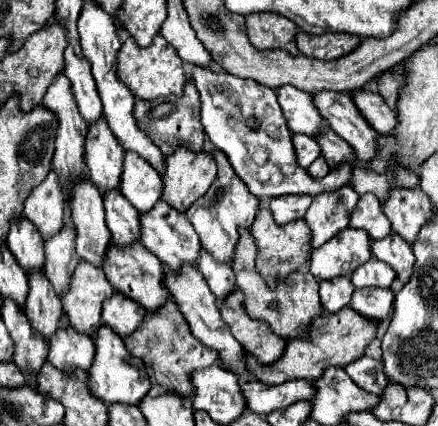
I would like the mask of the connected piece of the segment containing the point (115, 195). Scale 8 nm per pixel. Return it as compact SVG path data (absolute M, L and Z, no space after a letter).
M118 188L104 192L104 210L106 210L106 226L112 234L112 242L124 246L140 238L140 214L118 192Z

